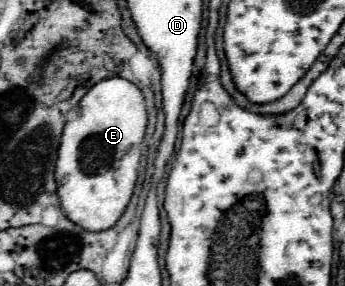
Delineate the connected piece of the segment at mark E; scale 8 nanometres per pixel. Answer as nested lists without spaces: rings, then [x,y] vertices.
[[[120,76],[104,78],[86,92],[86,96],[78,102],[78,106],[66,114],[66,118],[68,122],[62,132],[58,162],[56,162],[56,184],[58,184],[60,206],[64,214],[74,224],[80,224],[82,228],[88,228],[90,232],[108,230],[118,222],[118,218],[126,210],[138,180],[140,144],[144,140],[144,132],[148,124],[144,94],[134,82],[126,78]]]

